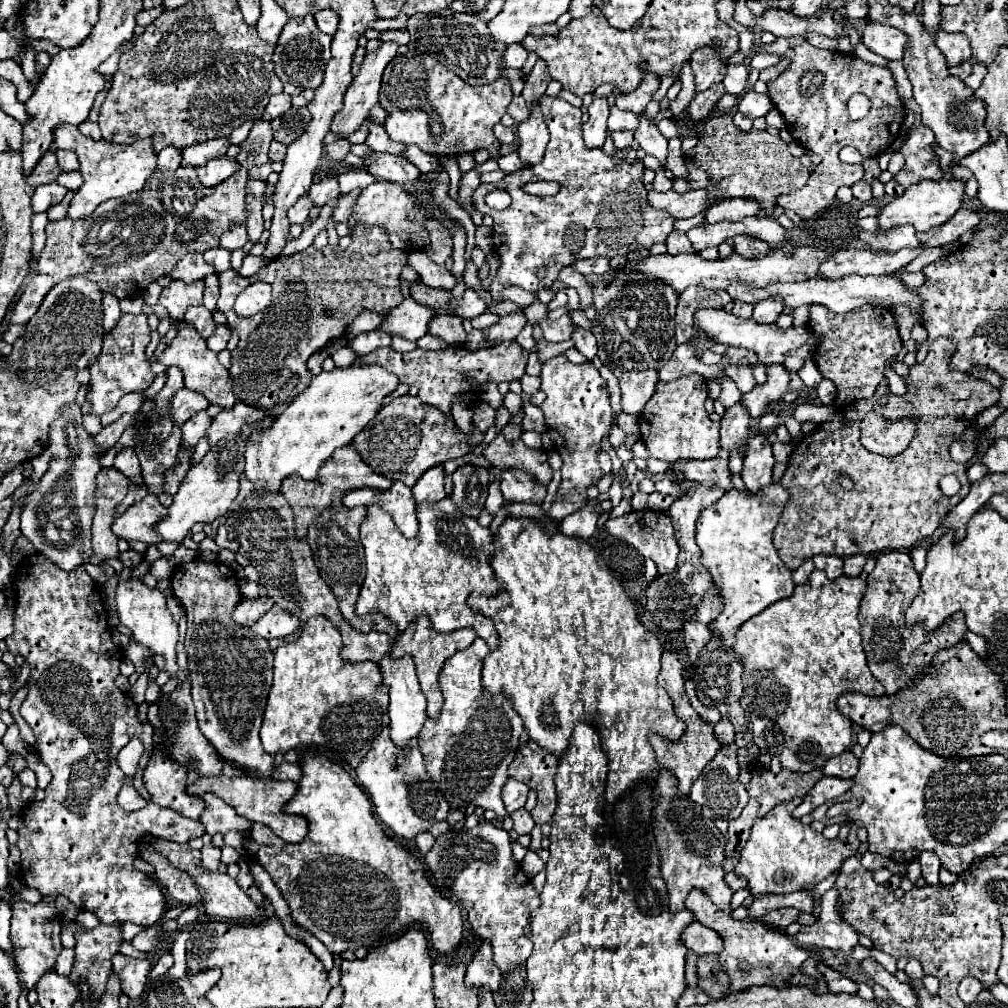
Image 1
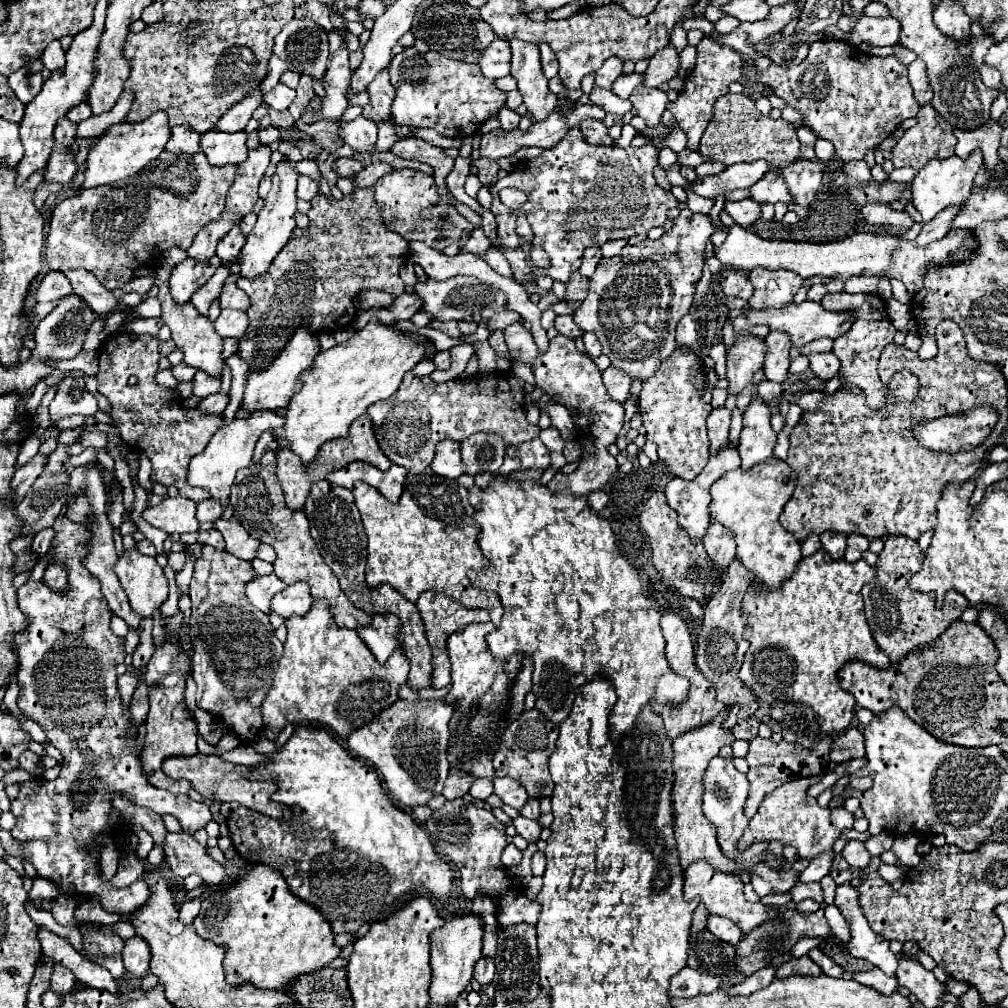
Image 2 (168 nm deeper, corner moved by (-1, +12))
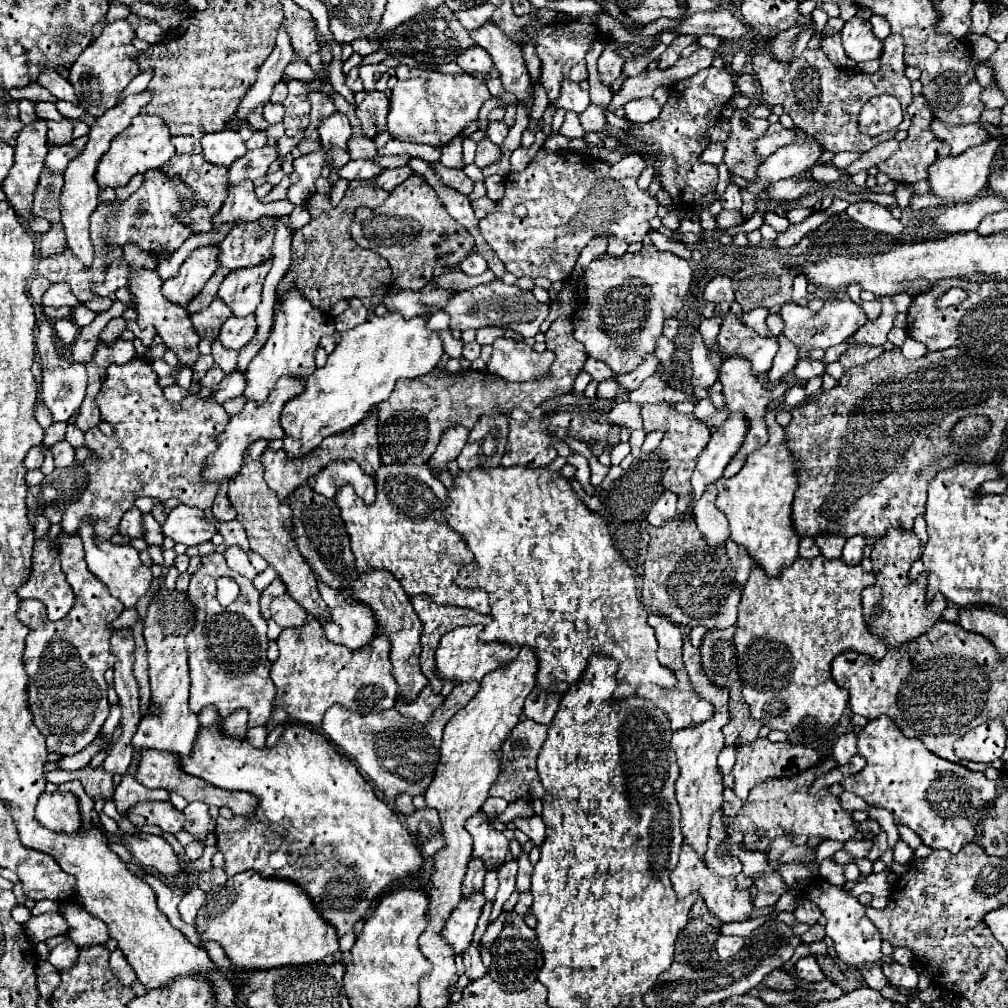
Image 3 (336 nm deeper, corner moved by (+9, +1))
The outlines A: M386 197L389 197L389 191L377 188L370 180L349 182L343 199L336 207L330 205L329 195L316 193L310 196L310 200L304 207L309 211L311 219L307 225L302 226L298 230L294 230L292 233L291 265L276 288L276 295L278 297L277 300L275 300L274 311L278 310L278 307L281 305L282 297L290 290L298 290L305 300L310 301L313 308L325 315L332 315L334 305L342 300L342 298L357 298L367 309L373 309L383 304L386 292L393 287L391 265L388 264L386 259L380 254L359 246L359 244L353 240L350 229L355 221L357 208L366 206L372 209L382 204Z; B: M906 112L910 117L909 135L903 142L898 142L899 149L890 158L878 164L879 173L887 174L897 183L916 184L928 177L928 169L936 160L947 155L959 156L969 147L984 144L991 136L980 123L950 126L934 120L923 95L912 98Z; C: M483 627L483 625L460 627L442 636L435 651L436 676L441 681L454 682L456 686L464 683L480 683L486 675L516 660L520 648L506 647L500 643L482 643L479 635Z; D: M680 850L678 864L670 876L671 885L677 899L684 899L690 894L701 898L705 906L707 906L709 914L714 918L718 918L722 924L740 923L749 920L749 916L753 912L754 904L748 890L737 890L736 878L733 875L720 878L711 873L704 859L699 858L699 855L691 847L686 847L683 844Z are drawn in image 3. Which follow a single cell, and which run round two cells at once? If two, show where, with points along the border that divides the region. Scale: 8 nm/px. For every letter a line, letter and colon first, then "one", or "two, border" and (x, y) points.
A: one
B: two, border (933, 119), (930, 123), (930, 129), (939, 139), (949, 145), (950, 154)
C: one
D: one

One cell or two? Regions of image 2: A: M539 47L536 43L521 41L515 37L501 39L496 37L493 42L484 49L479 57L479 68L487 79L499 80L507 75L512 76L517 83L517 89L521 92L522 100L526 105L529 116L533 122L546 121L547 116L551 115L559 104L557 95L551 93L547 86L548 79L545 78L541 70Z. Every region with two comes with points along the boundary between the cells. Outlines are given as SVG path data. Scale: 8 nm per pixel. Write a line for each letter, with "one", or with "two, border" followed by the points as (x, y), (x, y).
A: two, border (506, 39), (510, 47), (510, 73)

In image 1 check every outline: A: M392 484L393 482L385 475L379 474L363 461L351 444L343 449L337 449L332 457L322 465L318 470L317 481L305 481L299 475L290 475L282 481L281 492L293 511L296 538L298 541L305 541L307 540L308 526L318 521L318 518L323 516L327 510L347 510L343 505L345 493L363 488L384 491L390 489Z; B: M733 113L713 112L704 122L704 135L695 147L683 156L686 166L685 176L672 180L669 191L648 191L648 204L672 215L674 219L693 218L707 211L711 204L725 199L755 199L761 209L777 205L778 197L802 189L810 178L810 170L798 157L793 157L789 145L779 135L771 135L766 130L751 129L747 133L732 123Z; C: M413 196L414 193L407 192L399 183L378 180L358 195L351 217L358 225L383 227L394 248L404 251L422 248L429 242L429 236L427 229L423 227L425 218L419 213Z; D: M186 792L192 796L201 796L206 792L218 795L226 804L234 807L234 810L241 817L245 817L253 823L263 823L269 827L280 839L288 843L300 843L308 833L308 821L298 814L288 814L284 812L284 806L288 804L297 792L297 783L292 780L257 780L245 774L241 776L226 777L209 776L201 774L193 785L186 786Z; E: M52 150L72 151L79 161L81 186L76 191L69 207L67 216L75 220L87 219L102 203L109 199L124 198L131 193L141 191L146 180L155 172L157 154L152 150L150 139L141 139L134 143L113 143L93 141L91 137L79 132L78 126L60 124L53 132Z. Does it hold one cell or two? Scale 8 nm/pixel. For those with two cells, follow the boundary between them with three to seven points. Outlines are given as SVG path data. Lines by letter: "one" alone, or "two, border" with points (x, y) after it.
A: one
B: two, border (672, 189), (677, 192), (686, 192), (703, 188), (706, 196), (712, 202)
C: one
D: one
E: one

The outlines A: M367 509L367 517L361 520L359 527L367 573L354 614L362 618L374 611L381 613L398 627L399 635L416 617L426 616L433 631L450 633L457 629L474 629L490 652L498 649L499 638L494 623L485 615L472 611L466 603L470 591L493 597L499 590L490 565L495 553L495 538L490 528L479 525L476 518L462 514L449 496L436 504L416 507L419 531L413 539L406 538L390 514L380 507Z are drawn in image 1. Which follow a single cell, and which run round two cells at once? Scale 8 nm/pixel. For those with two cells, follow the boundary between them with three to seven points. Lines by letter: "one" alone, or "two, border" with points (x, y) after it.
A: one

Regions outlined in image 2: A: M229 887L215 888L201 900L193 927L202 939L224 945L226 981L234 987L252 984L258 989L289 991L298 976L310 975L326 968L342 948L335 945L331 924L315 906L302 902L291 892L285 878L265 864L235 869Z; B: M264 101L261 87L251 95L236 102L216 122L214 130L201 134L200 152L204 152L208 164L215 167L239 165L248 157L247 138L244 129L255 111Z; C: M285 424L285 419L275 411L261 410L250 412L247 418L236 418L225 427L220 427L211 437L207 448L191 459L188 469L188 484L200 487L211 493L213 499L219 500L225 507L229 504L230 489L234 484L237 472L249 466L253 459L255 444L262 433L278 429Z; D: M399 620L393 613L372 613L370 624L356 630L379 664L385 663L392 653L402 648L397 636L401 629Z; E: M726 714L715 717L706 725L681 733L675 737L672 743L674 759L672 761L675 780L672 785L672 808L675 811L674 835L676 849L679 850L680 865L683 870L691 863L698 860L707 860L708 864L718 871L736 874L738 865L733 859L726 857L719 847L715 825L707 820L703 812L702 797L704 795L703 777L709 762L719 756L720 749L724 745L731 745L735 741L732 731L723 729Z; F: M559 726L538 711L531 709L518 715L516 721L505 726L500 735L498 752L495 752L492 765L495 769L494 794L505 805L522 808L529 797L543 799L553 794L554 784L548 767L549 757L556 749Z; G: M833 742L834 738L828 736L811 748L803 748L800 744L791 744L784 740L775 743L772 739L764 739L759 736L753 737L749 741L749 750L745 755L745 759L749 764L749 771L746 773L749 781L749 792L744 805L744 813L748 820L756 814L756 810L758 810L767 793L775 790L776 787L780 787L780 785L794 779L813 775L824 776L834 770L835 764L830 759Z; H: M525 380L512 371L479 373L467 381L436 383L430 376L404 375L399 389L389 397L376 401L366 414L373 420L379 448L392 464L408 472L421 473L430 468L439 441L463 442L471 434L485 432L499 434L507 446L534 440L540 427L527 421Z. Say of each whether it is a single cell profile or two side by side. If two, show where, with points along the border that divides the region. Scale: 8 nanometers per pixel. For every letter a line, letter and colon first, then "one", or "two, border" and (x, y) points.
A: one
B: two, border (214, 130), (229, 132), (243, 131)
C: one
D: one
E: one
F: two, border (495, 778), (511, 776), (520, 783), (529, 796)
G: one
H: one

